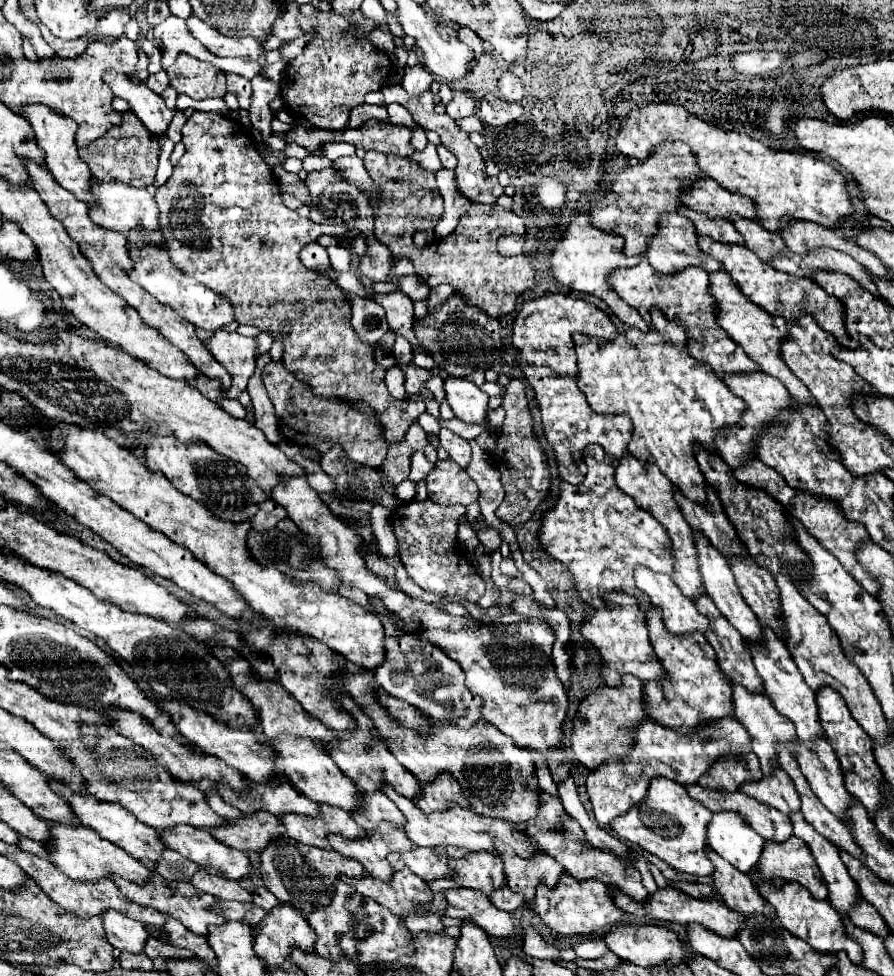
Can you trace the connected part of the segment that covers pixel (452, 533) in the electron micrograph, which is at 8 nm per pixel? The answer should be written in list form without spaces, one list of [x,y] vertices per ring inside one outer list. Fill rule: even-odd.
[[[427,499],[425,502],[410,501],[409,504],[401,504],[392,511],[393,532],[399,540],[399,552],[401,560],[407,568],[407,574],[413,578],[417,586],[421,586],[427,592],[439,594],[439,596],[461,596],[463,600],[478,602],[485,592],[485,580],[477,574],[475,564],[463,556],[459,544],[457,544],[457,520],[465,512],[465,506],[439,506]]]

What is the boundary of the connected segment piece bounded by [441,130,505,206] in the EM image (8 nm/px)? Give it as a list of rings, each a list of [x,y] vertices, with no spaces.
[[[445,130],[441,140],[459,158],[455,178],[463,196],[467,196],[471,202],[493,206],[505,192],[497,178],[485,176],[485,160],[477,146],[473,146],[469,140],[469,134],[463,130]]]

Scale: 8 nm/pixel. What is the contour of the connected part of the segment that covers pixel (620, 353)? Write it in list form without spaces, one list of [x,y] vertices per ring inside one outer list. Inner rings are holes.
[[[651,310],[653,316],[653,328],[643,334],[637,328],[631,332],[619,334],[613,342],[595,340],[587,336],[575,336],[577,344],[577,366],[579,366],[579,378],[577,384],[585,392],[589,406],[597,414],[625,414],[633,422],[633,436],[629,444],[629,454],[645,464],[655,464],[675,488],[679,488],[689,500],[703,504],[707,502],[707,482],[701,474],[701,468],[695,458],[693,446],[699,444],[711,452],[715,452],[715,436],[723,428],[731,428],[739,424],[743,412],[747,410],[747,404],[735,396],[723,380],[719,380],[713,370],[707,364],[697,362],[689,350],[687,350],[687,334],[679,324],[671,324],[665,320],[663,312]]]

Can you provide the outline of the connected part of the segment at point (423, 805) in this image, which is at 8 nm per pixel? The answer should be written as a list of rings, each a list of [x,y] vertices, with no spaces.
[[[439,776],[435,784],[421,784],[421,788],[423,792],[417,804],[423,812],[443,812],[451,806],[469,808],[467,798],[463,796],[463,790],[459,788],[459,782],[455,782],[453,776]]]

